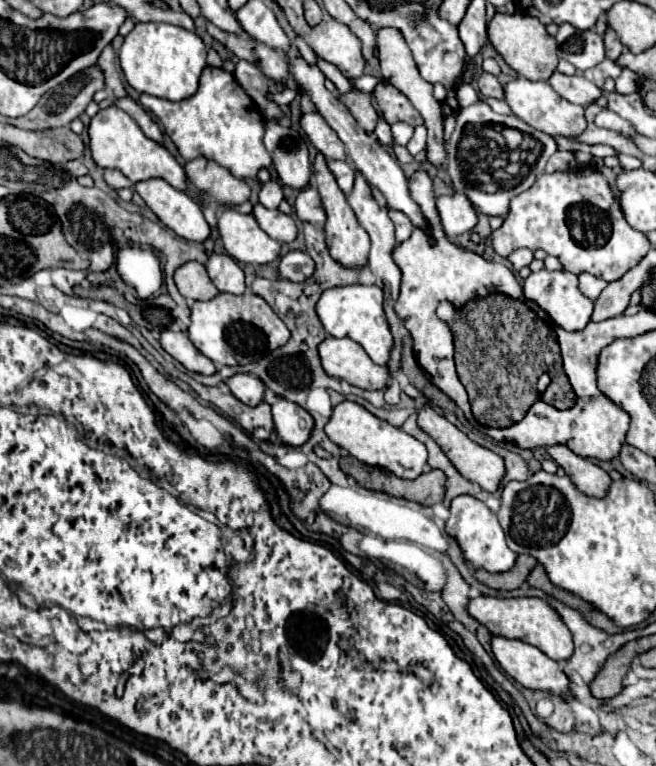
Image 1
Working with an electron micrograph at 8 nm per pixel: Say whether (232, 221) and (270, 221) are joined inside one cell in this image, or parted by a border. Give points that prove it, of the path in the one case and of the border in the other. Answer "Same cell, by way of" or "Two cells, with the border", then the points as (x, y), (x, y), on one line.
Two cells, with the border (252, 214), (261, 226), (261, 229), (269, 237), (279, 241), (284, 246)

